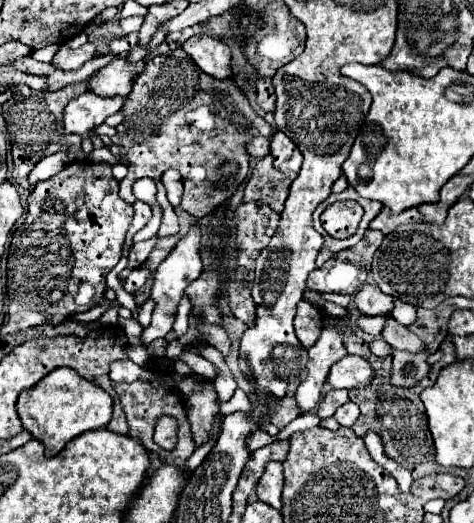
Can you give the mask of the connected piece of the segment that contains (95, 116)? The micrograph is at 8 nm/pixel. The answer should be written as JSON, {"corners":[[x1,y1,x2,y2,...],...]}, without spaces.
{"corners":[[84,92,64,110,64,134,88,134,100,126,110,114,118,112,124,98,96,98,92,92]]}

